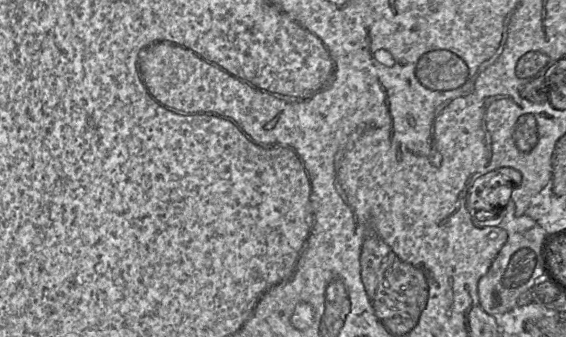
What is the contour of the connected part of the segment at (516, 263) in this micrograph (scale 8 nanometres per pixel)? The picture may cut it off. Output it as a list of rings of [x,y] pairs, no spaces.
[[[525,214],[522,216],[505,216],[499,227],[507,232],[507,241],[493,260],[487,273],[480,278],[477,286],[479,305],[490,315],[502,315],[512,310],[517,306],[519,296],[527,290],[532,290],[543,277],[541,244],[547,231]]]

